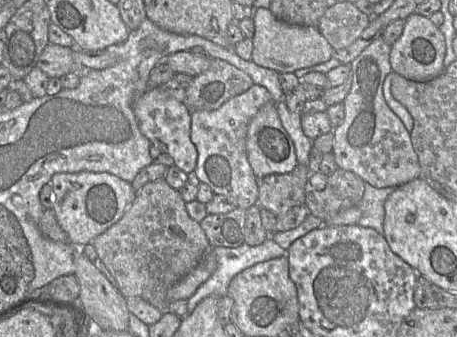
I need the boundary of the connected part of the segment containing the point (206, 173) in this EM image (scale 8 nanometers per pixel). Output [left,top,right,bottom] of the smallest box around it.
[190,84,272,210]

